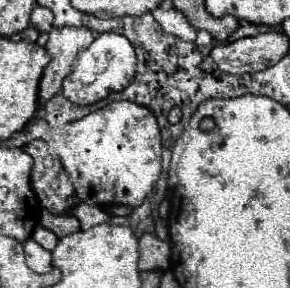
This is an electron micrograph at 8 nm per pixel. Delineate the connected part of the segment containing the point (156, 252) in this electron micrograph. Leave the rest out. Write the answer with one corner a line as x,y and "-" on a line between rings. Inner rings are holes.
143,234
139,238
139,270
167,270
171,246
165,240
159,240
155,234

